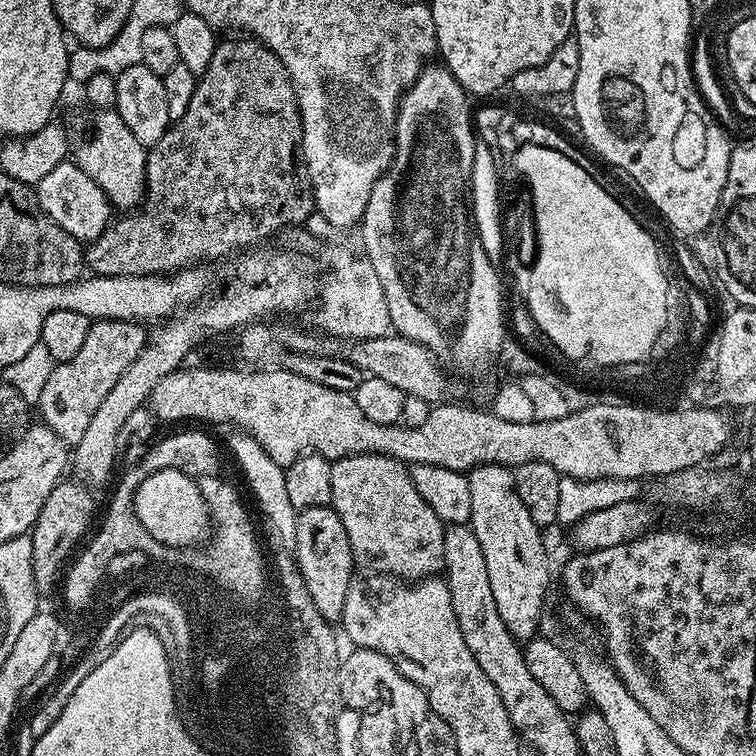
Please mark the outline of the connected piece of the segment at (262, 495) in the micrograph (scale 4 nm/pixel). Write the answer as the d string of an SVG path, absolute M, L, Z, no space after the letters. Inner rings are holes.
M239 430L231 434L228 446L234 452L236 462L254 494L261 512L271 527L266 532L264 542L271 561L272 558L274 560L274 566L280 576L279 579L287 579L288 570L292 570L299 575L301 570L296 558L298 509L291 505L289 494L287 494L285 467L274 462L253 436Z

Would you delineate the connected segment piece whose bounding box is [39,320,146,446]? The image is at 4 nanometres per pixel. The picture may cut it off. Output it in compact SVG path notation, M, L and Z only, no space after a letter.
M98 320L89 323L86 342L82 342L78 354L74 358L57 363L56 368L44 380L40 388L39 419L48 425L64 443L75 446L86 426L90 426L90 418L94 418L94 410L102 406L102 398L110 394L114 382L122 378L126 366L134 362L142 354L146 343L146 335L140 330L139 323L130 320Z

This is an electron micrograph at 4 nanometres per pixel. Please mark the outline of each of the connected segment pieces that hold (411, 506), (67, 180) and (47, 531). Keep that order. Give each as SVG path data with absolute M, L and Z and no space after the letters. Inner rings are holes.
M373 452L347 456L335 461L330 474L332 502L330 507L342 518L346 526L346 538L350 538L352 558L372 574L394 576L404 582L415 582L435 577L444 566L444 521L426 506L422 494L412 481L412 473L400 461Z
M65 162L54 166L46 178L42 178L34 188L34 200L37 200L39 211L50 217L58 227L66 230L74 239L91 242L98 239L106 231L114 216L114 209L109 204L106 194L74 162Z
M61 482L54 490L50 490L50 498L46 498L36 519L36 525L32 527L30 533L34 586L40 594L50 591L55 584L57 587L61 583L66 572L66 565L73 553L77 551L78 545L85 539L84 531L91 526L92 515L96 512L96 500L88 493L91 491L79 483L71 483ZM76 543L78 543L77 548Z

